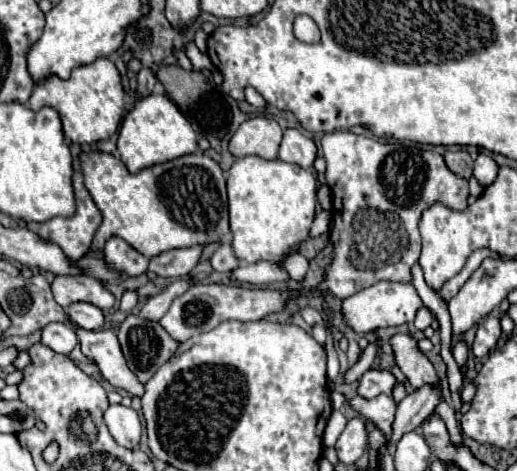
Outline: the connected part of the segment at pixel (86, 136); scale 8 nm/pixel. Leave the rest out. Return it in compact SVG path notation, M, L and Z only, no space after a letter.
M97 58L93 64L85 64L73 68L69 80L63 80L55 74L41 80L27 102L31 110L39 110L43 106L51 106L59 112L63 134L75 144L93 144L99 140L107 140L119 126L125 108L123 108L123 84L117 66L109 58Z

